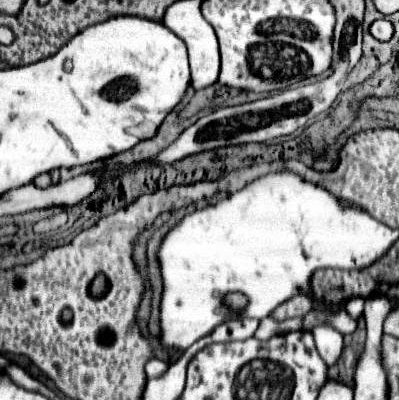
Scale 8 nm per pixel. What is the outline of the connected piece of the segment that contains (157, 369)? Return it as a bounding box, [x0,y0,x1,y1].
[146,358,168,378]

